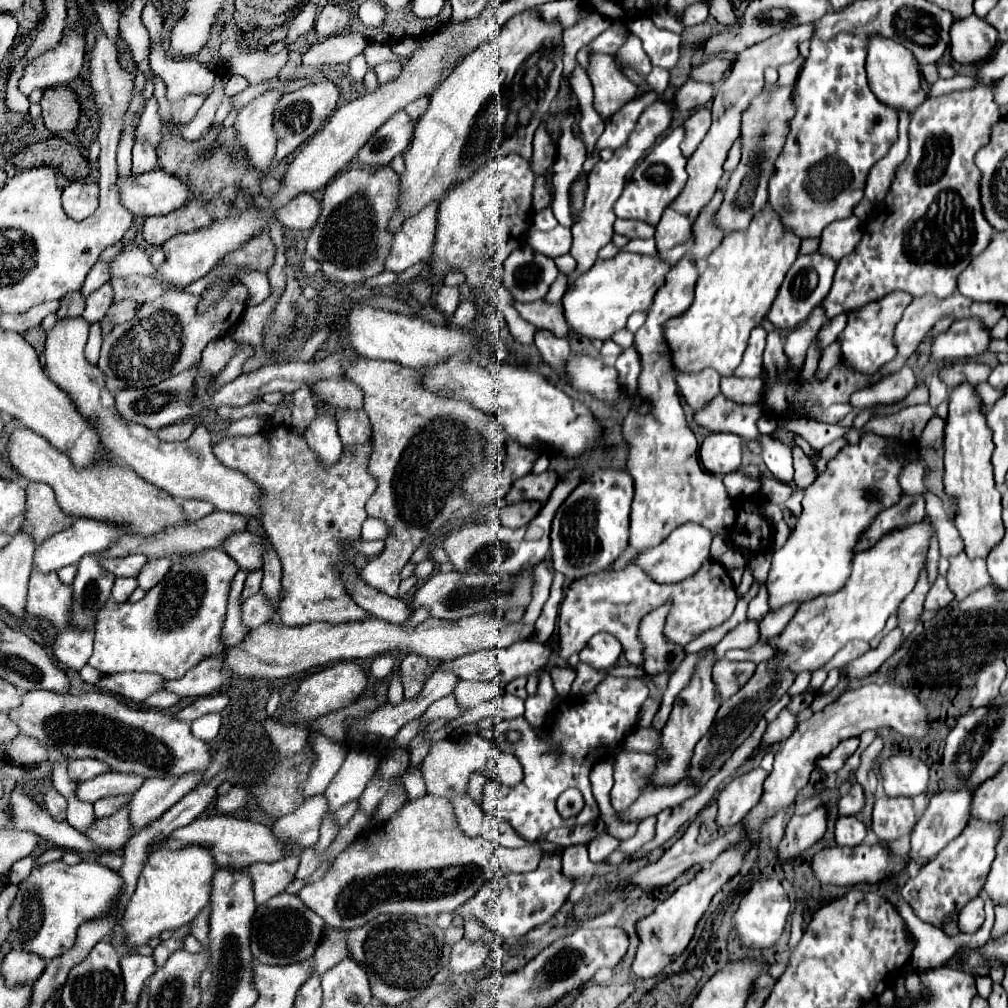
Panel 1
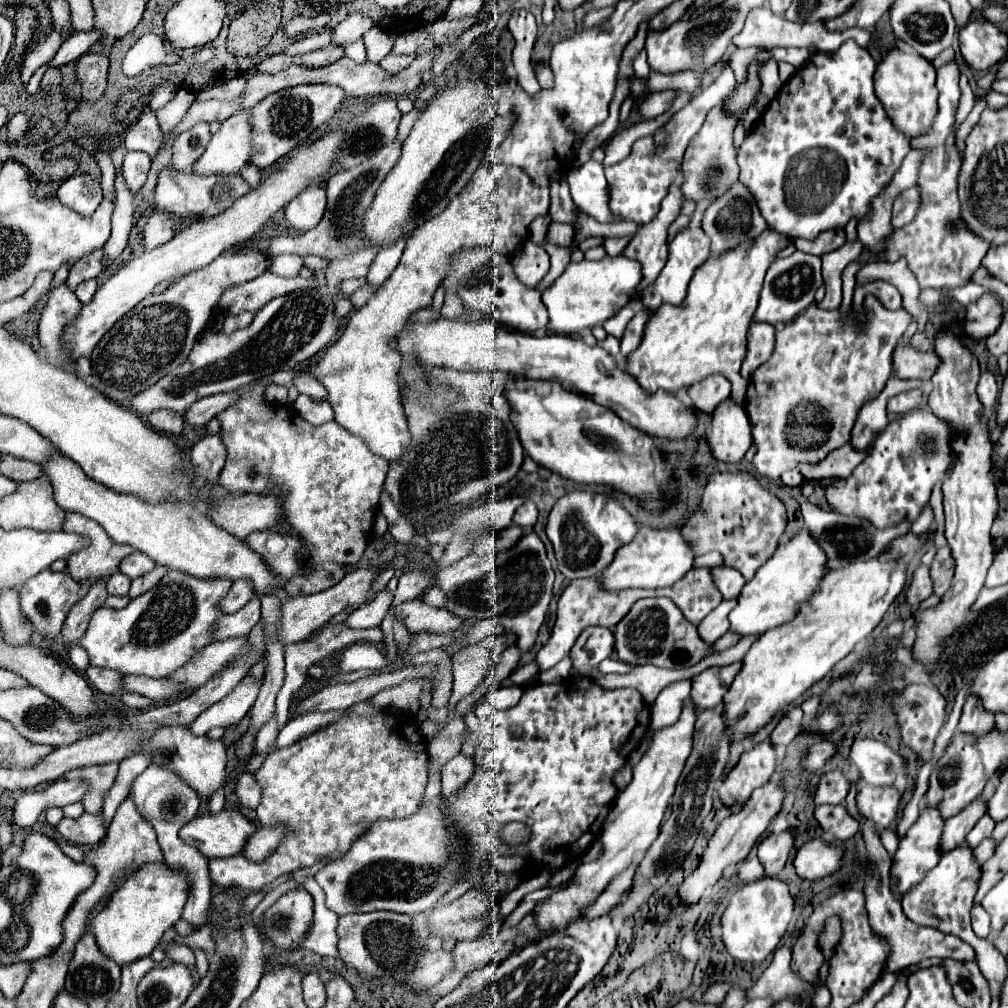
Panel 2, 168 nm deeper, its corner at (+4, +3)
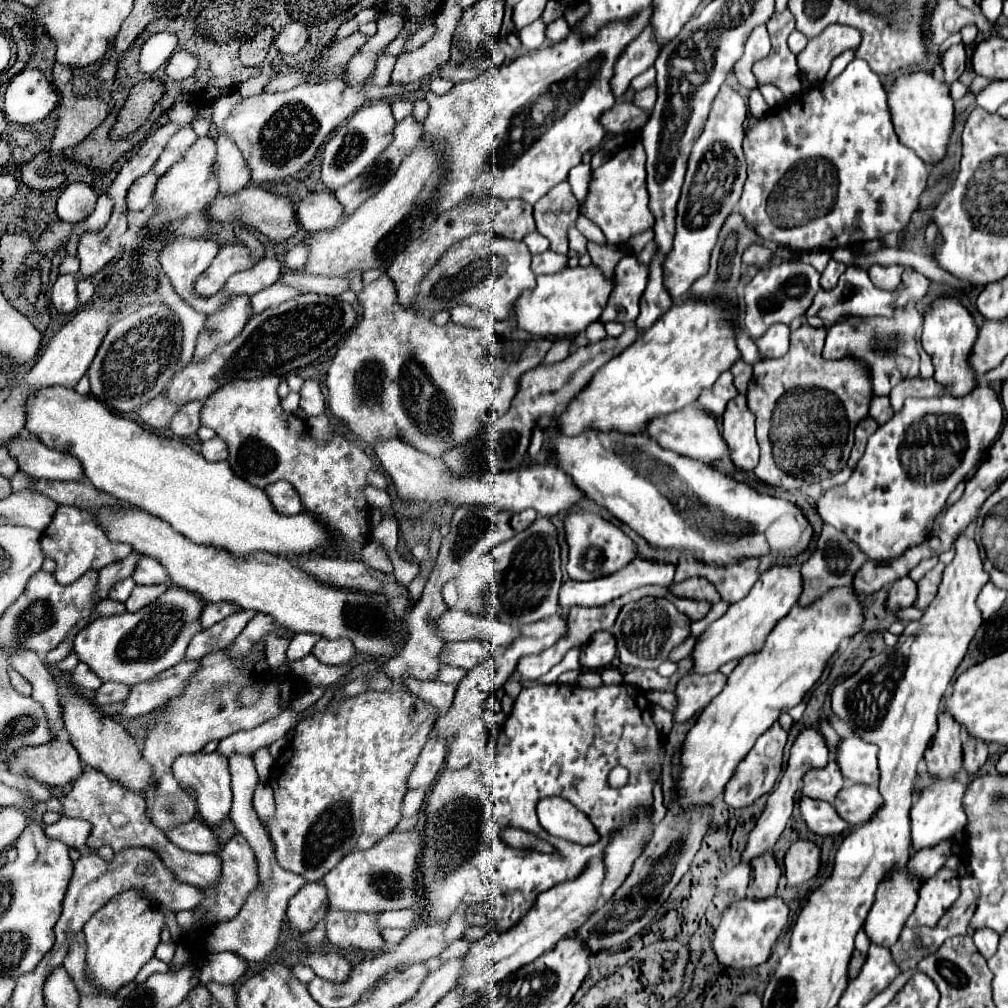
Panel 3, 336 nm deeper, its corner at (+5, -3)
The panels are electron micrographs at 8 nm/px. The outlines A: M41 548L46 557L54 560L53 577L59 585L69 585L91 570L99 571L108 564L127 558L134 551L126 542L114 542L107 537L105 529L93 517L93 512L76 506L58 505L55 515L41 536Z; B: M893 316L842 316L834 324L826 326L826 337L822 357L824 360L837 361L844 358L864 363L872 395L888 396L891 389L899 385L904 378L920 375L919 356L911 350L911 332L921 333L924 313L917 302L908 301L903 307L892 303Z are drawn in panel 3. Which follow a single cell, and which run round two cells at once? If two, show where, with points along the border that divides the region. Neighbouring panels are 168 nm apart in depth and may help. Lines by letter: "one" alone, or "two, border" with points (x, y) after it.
A: one
B: one

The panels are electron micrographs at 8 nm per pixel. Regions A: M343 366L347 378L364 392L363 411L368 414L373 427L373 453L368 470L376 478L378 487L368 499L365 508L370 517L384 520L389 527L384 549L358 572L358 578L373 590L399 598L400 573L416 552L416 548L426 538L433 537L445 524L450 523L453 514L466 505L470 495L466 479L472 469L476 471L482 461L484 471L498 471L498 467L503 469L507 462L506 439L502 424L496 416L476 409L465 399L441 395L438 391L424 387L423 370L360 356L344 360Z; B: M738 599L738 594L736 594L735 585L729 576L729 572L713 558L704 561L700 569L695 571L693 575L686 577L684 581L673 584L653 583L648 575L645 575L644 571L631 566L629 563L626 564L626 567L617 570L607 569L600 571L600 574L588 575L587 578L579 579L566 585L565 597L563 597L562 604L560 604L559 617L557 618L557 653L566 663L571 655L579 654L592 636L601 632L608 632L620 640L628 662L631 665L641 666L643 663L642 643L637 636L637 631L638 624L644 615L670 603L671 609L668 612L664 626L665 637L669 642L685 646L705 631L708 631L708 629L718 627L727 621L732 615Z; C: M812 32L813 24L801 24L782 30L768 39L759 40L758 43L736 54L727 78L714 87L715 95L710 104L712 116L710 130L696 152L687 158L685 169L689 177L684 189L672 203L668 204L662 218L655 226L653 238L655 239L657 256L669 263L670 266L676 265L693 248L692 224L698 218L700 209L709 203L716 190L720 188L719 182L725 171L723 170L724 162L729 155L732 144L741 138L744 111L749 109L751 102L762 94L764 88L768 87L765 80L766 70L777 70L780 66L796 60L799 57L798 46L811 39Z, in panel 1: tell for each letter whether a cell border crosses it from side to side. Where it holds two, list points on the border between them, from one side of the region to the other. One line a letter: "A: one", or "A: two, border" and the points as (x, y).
A: one
B: one
C: one

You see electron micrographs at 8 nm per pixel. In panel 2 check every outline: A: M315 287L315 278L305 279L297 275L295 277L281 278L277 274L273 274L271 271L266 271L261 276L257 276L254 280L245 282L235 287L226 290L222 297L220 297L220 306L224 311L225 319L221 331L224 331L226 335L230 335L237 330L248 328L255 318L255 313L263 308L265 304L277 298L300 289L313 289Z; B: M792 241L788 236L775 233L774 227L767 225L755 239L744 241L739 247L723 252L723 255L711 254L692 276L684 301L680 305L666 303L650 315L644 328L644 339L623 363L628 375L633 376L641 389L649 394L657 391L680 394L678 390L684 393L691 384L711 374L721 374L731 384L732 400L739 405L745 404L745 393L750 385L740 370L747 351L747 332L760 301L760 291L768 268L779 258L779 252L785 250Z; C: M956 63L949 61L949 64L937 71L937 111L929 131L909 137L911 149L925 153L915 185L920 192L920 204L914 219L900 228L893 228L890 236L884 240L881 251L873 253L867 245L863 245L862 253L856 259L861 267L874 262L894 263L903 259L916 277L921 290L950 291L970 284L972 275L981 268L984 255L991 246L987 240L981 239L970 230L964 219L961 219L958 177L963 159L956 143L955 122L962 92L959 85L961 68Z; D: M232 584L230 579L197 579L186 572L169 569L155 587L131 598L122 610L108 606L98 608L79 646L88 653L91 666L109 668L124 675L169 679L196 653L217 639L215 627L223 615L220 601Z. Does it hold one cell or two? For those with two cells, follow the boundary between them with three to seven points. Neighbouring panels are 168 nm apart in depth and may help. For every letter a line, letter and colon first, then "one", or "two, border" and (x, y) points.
A: two, border (254, 313), (242, 311), (240, 313), (225, 314)
B: one
C: one
D: one

